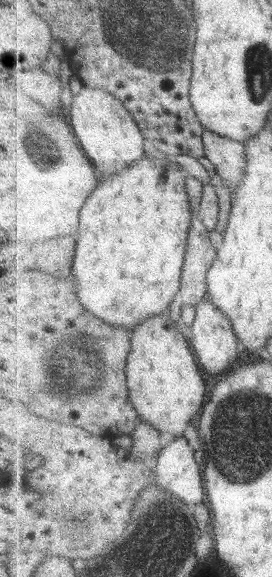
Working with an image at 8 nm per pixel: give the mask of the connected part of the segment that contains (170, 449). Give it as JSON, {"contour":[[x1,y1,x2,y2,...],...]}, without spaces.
{"contour":[[179,436,168,440,153,465,154,481,157,482,157,485,169,490,169,492,173,492,184,502,197,506,209,499,203,467,197,461,197,449,191,445,191,441,187,437]]}

